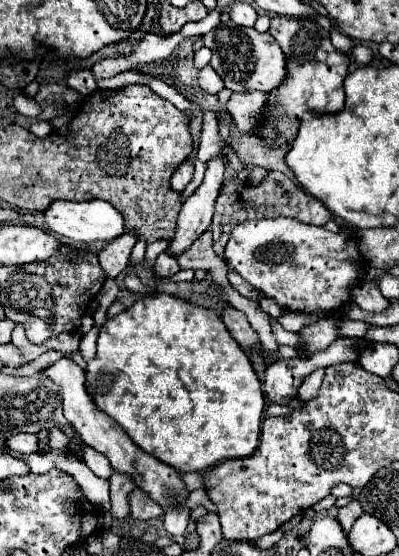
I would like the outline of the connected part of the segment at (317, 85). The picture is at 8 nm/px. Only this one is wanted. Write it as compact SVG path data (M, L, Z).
M273 16L269 34L279 42L281 50L287 56L287 80L283 80L283 84L275 88L275 92L267 94L265 124L259 126L253 134L259 136L267 148L275 150L283 142L289 144L295 140L305 112L335 114L343 110L343 80L349 70L349 56L335 50L331 46L329 32L311 20Z

